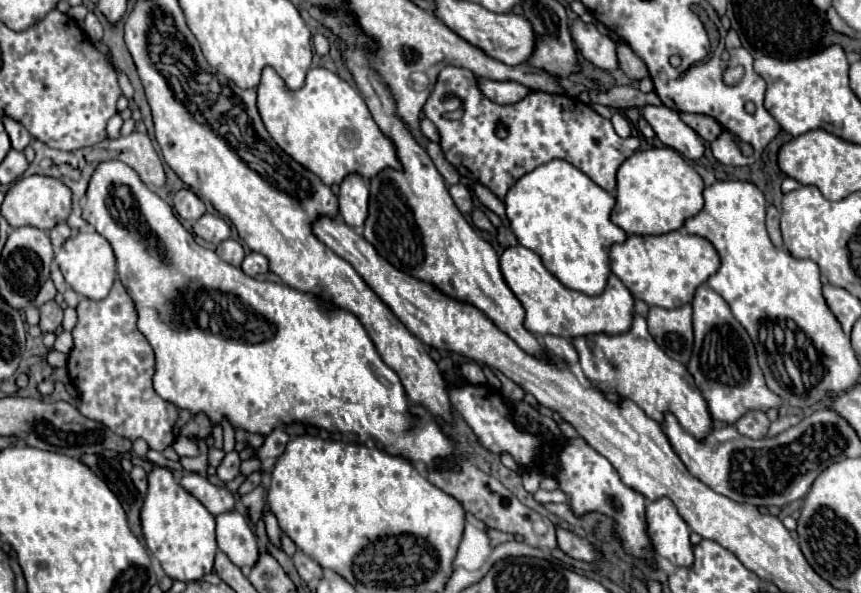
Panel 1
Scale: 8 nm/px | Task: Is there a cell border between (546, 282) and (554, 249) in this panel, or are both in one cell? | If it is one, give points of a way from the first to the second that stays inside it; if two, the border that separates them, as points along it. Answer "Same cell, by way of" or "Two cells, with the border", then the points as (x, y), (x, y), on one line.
Two cells, with the border (519, 244), (527, 247), (527, 249), (531, 249), (533, 253), (537, 253), (543, 265), (565, 287), (590, 296), (599, 295), (600, 293)

